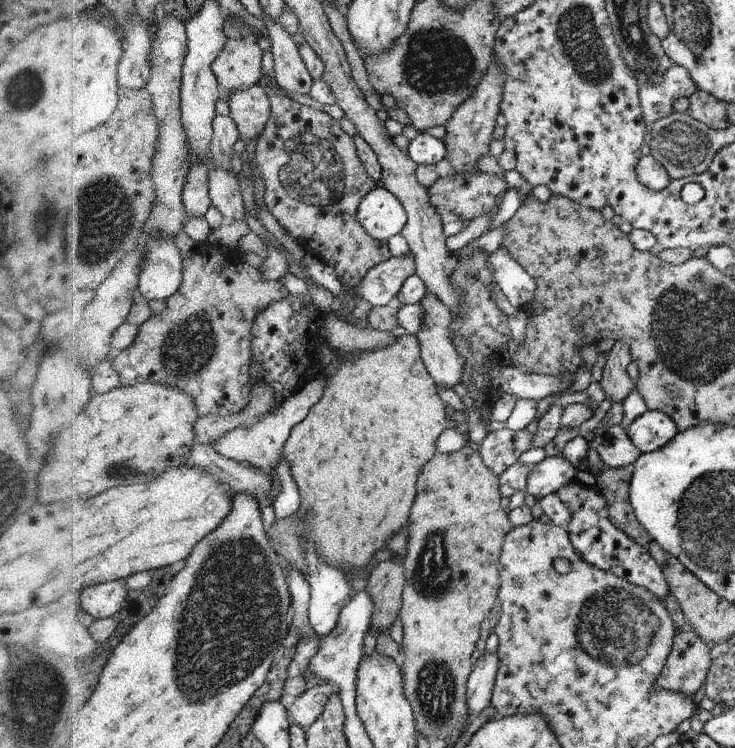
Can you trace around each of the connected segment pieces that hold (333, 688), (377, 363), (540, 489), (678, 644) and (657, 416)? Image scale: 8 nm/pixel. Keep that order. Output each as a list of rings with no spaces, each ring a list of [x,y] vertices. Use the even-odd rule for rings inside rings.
[[[327,681],[327,684],[311,688],[297,700],[288,700],[291,720],[307,730],[310,729],[326,709],[331,696],[334,693],[339,694],[340,689],[339,684]]]
[[[415,335],[398,337],[395,343],[377,351],[361,348],[353,351],[348,360],[337,364],[336,374],[326,377],[322,398],[312,408],[310,416],[294,428],[286,443],[285,456],[298,484],[302,506],[297,513],[280,519],[268,529],[287,570],[290,567],[300,569],[307,578],[311,566],[303,547],[304,538],[315,543],[318,558],[332,568],[344,573],[368,569],[370,575],[370,570],[377,566],[373,564],[376,554],[383,553],[391,538],[406,526],[423,466],[437,453],[438,436],[449,428],[449,408],[440,399],[435,379],[424,366],[419,339]]]
[[[564,455],[547,456],[534,464],[527,478],[525,492],[538,499],[556,493],[559,488],[575,480],[577,471]]]
[[[694,629],[677,630],[670,659],[655,687],[693,696],[704,684],[711,665],[709,647]]]
[[[646,411],[627,430],[631,441],[644,453],[662,449],[679,432],[671,415],[664,411]]]

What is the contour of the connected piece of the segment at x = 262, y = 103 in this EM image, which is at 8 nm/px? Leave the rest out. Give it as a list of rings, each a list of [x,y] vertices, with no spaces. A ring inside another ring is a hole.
[[[262,84],[231,94],[230,114],[239,124],[243,141],[259,140],[271,121],[272,113],[272,96]]]

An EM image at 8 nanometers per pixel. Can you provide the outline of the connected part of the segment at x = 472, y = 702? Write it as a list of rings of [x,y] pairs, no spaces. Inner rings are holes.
[[[497,653],[484,654],[475,662],[471,678],[468,681],[468,708],[472,718],[477,717],[484,708],[491,704],[495,676],[499,667]]]

